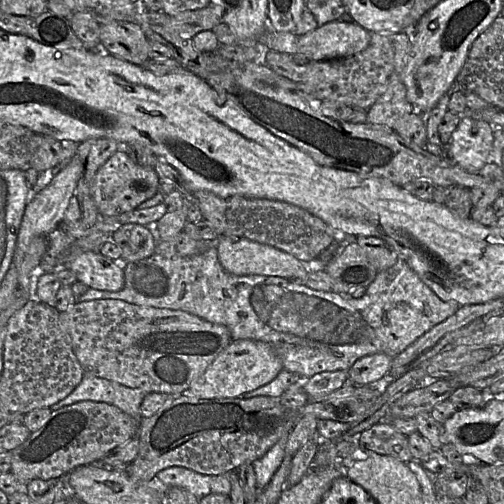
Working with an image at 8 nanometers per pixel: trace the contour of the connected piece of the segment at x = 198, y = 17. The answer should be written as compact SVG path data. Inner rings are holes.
M208 5L205 8L184 11L169 16L168 22L162 26L183 38L193 38L200 31L212 30L221 21L221 9Z

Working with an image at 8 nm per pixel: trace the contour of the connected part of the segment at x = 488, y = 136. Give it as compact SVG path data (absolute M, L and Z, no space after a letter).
M469 114L462 116L447 145L451 159L466 171L476 171L490 162L495 127Z

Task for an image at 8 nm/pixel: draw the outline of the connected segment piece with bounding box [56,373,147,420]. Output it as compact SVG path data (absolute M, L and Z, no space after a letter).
M85 374L79 385L56 404L56 410L81 401L113 405L136 420L141 419L140 405L147 392Z

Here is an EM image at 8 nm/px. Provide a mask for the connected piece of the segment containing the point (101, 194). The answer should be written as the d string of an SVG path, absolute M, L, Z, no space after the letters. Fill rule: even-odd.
M117 150L97 171L92 192L99 213L111 217L137 209L157 193L159 185L160 178L154 169L137 165L125 152Z

